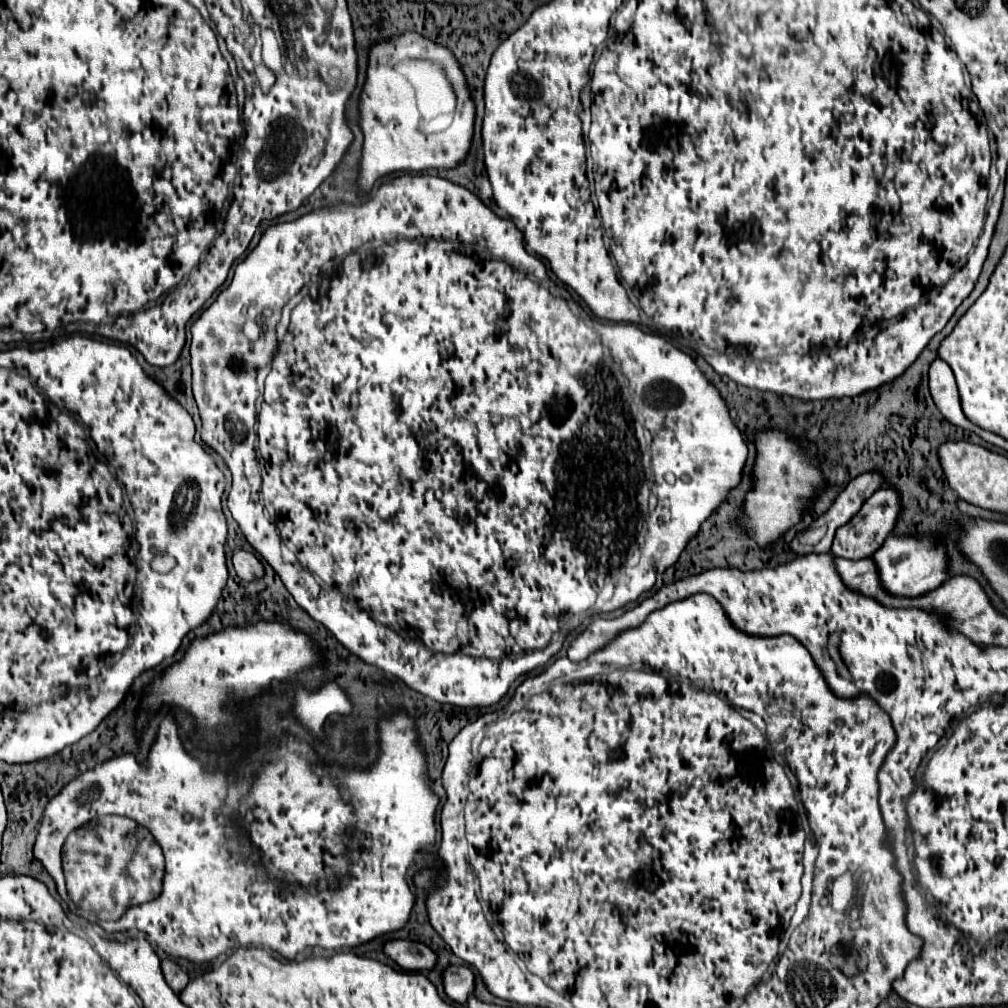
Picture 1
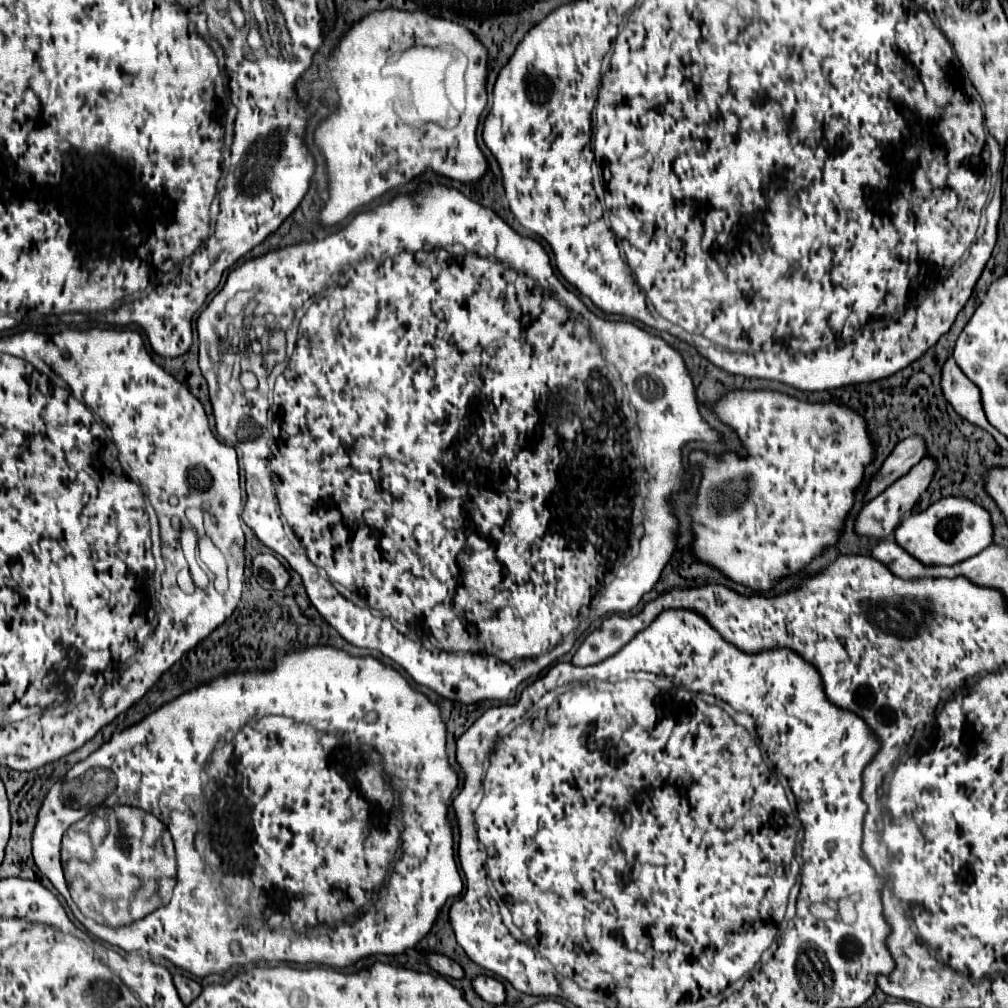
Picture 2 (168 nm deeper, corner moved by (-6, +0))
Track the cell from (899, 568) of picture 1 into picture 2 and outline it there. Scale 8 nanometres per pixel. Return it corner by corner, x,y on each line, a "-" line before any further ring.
948,496
938,502
934,502
930,508
912,514
900,522
896,528
894,538
912,552
912,556
918,556
918,560
924,560
924,564
956,564
960,560
966,560
970,556
976,556
986,546
992,544
992,520
990,512
976,502
968,498
956,498

